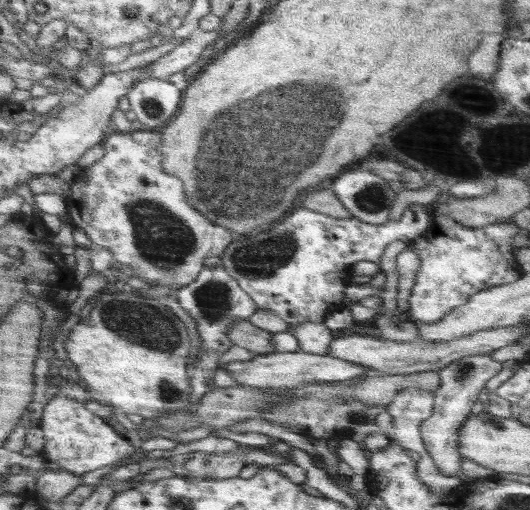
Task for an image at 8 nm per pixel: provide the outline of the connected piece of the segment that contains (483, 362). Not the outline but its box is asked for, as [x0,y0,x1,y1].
[419,355,501,481]

